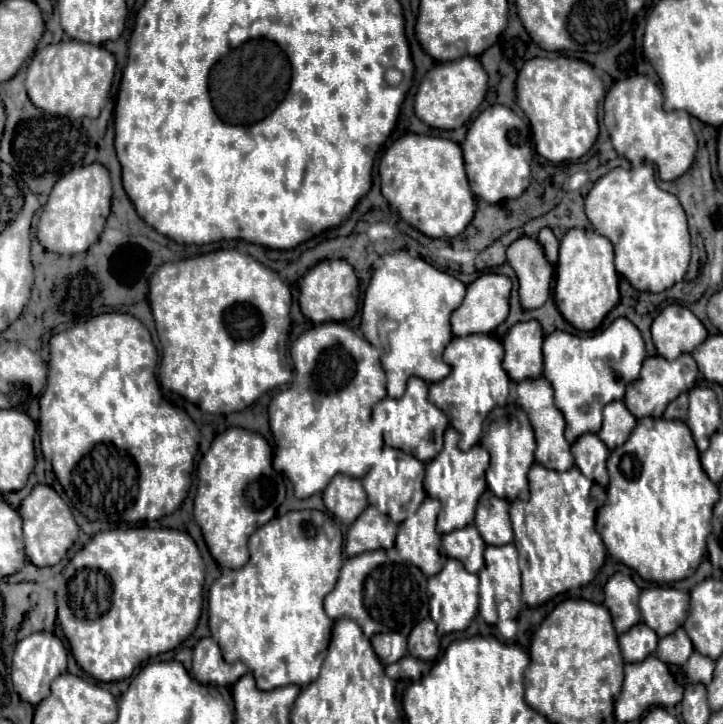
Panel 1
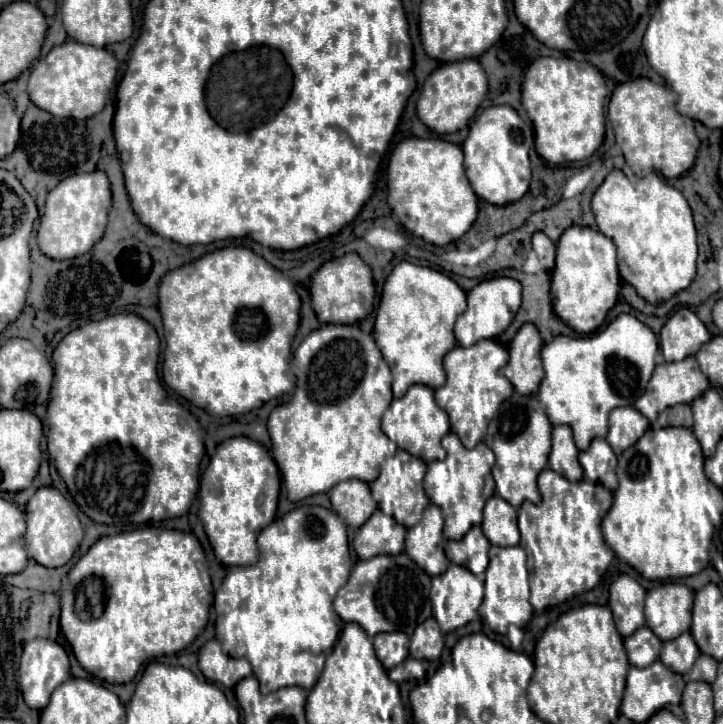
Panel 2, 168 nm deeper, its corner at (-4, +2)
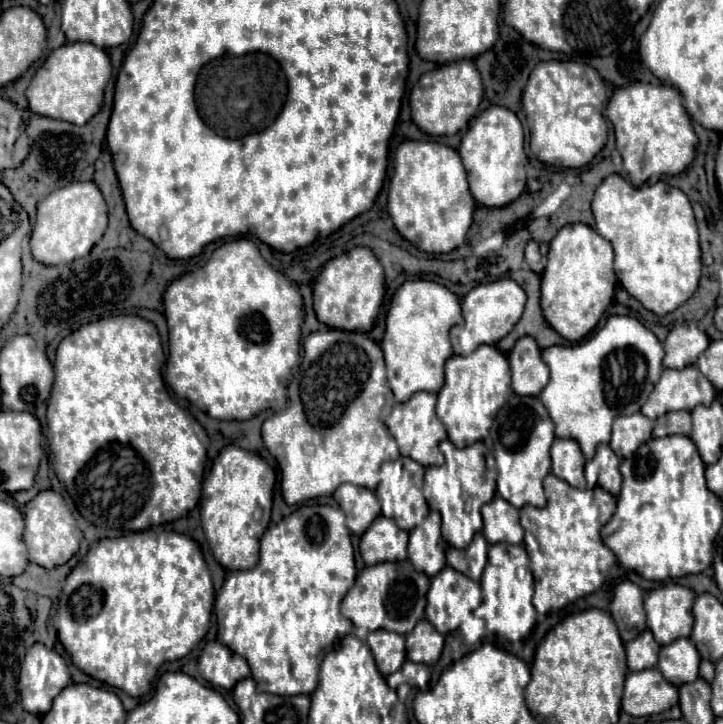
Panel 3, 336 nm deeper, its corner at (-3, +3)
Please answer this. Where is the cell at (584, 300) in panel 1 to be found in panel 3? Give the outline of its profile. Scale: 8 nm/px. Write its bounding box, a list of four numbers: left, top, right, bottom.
[541,223,615,341]

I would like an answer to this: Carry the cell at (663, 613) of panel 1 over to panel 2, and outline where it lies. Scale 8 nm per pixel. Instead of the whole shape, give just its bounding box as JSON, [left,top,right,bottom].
[644,582,694,642]

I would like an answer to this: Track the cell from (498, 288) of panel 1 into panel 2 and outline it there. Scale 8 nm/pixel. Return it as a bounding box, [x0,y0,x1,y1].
[454,276,522,346]

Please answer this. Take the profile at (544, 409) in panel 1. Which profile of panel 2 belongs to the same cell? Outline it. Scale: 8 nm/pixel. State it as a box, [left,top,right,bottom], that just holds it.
[548,426,584,482]

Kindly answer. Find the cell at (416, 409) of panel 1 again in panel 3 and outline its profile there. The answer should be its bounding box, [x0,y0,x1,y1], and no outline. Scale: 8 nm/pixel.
[385,393,447,467]

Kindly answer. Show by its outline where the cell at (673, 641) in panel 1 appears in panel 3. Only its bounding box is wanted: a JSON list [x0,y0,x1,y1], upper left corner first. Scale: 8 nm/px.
[657,639,699,687]

